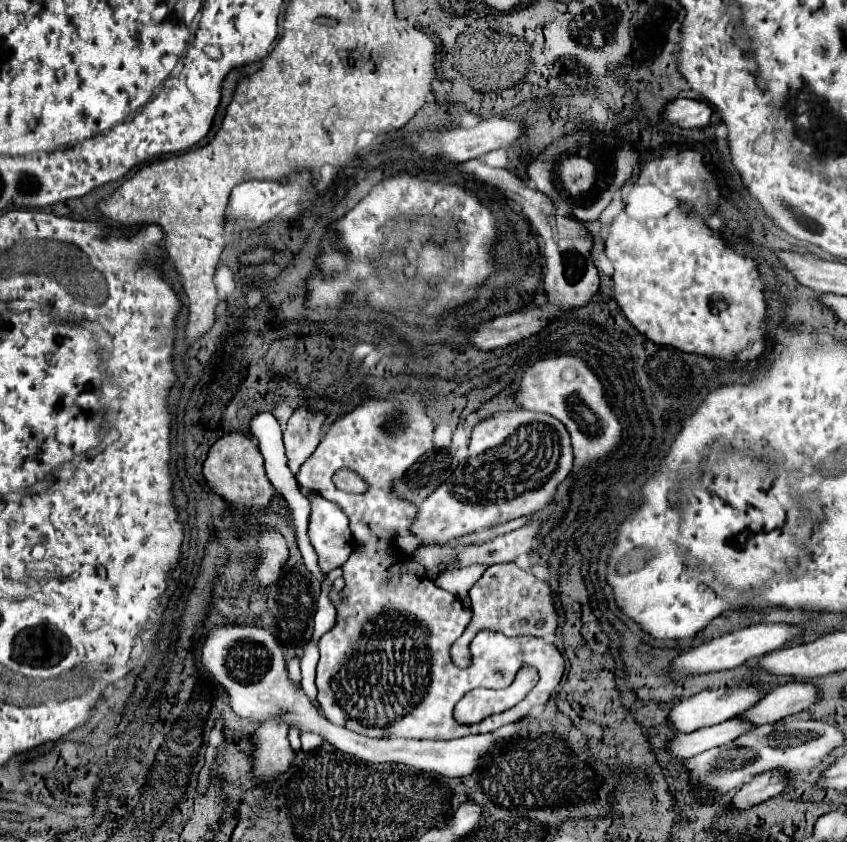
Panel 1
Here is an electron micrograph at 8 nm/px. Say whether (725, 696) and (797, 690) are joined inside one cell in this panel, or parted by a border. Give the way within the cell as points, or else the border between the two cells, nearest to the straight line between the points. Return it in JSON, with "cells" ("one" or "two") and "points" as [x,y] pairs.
{"cells":"two","points":[[739,716],[748,711],[748,709],[753,709],[754,705],[757,705],[768,693],[771,693],[773,691],[774,685]]}

